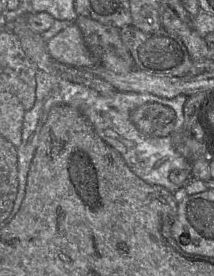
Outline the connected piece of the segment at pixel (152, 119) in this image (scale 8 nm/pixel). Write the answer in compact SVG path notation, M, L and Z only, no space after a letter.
M148 102L135 108L130 113L130 120L145 136L165 137L173 132L175 112L166 105Z

